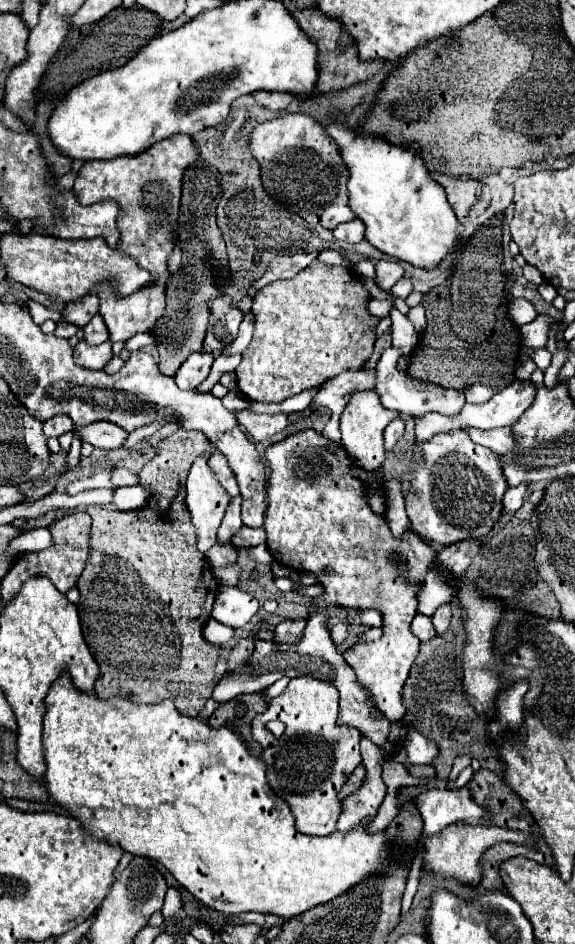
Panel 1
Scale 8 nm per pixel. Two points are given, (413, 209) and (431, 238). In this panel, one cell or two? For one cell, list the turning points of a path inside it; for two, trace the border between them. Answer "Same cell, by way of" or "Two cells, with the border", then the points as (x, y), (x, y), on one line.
Same cell, by way of (417, 225)

